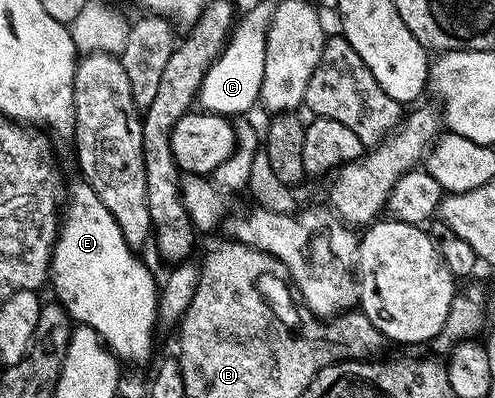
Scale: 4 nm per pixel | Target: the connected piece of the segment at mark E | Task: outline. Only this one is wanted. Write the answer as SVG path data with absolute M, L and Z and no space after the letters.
M71 191L60 220L58 241L54 243L54 253L50 259L49 283L54 284L57 303L65 308L71 321L96 330L106 347L116 356L122 352L122 344L146 344L146 332L156 332L158 321L158 295L160 284L154 281L152 273L146 269L139 253L124 242L116 218L105 214L82 216L82 196Z

